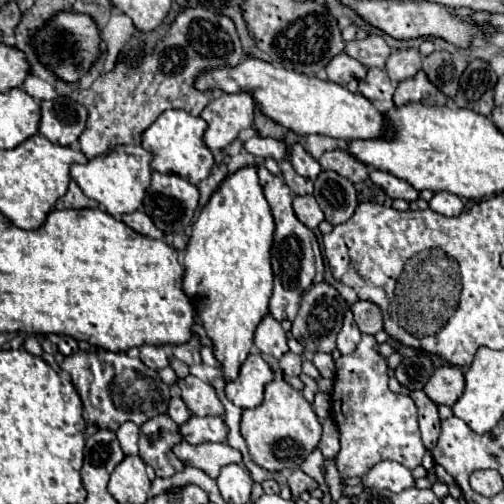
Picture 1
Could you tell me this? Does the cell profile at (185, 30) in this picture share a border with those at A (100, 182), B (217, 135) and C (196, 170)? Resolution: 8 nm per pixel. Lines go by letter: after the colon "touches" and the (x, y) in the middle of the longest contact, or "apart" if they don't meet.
A: touches (113, 148)
B: touches (206, 105)
C: touches (161, 113)

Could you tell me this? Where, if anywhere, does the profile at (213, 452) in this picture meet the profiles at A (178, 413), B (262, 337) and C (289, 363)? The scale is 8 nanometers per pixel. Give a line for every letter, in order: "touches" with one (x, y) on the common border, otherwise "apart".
A: apart
B: apart
C: apart

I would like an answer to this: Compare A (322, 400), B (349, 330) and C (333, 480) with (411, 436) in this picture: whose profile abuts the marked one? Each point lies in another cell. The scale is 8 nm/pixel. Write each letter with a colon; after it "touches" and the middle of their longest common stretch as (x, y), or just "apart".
A: touches (330, 405)
B: touches (354, 349)
C: touches (337, 469)

